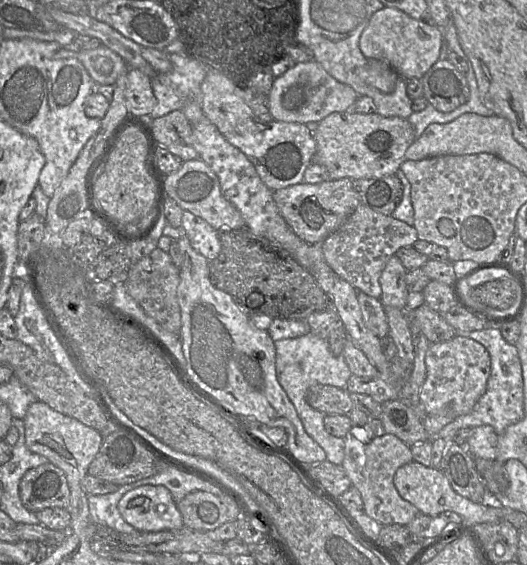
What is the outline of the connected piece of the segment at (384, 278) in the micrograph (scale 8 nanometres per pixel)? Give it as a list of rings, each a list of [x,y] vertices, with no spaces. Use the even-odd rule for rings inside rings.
[[[394,254],[386,263],[380,276],[382,295],[380,297],[383,307],[395,307],[406,310],[408,289],[406,287],[407,270],[399,258]]]

